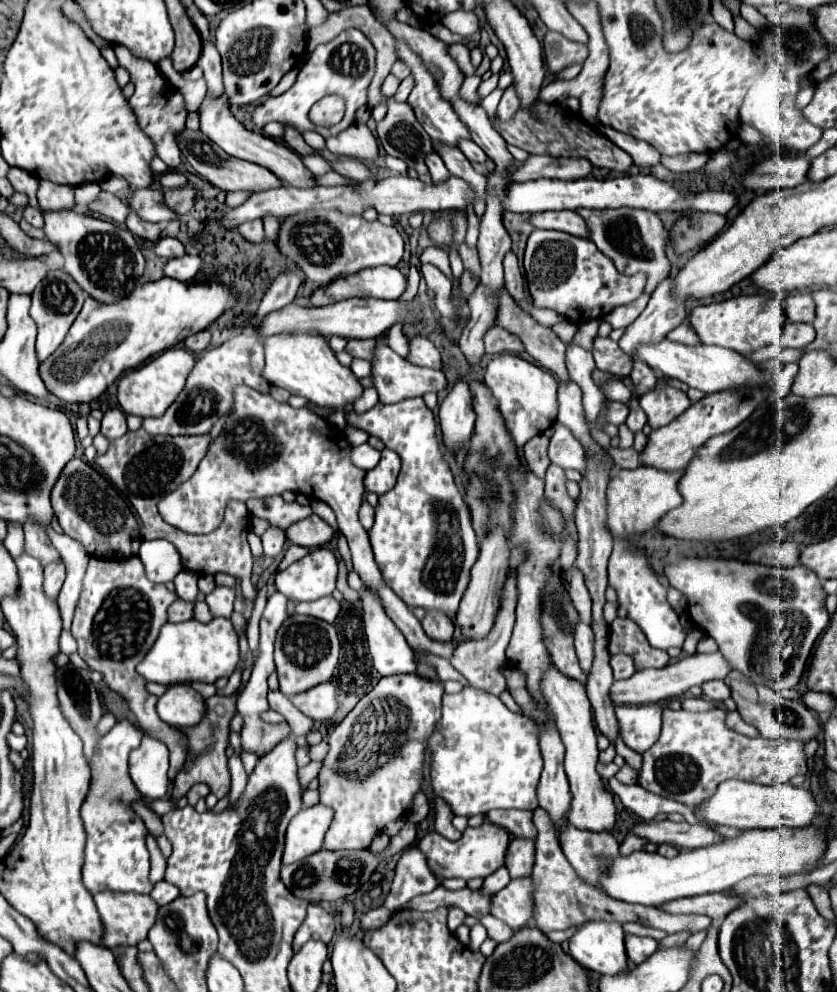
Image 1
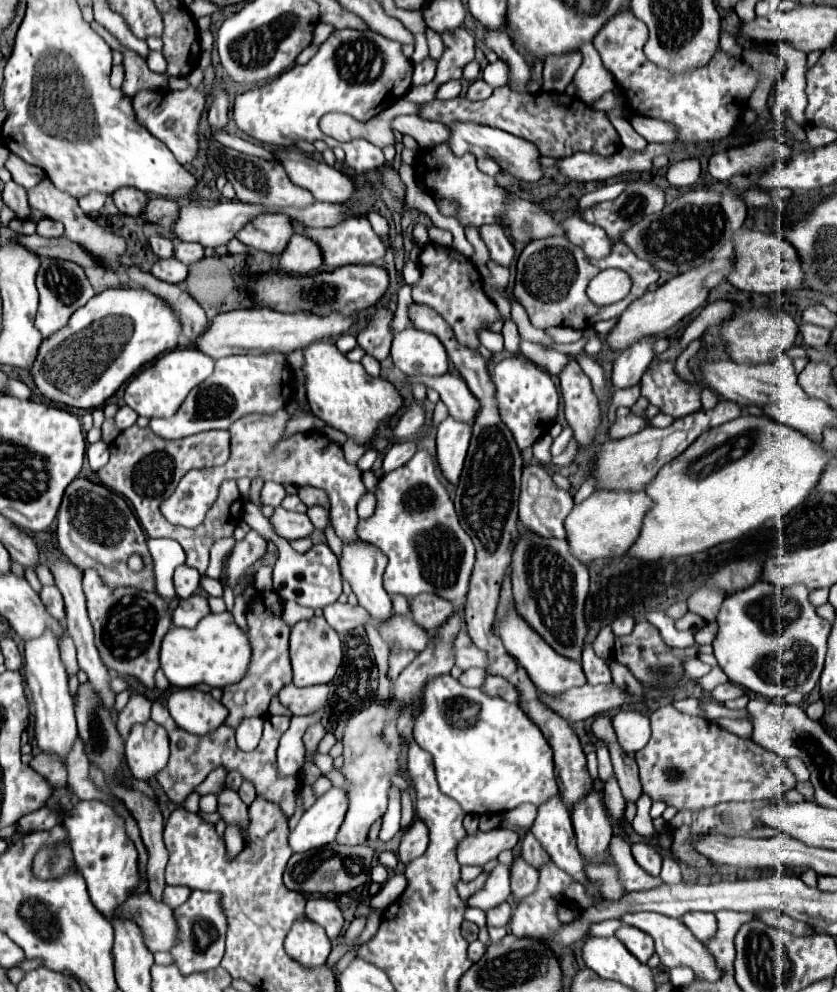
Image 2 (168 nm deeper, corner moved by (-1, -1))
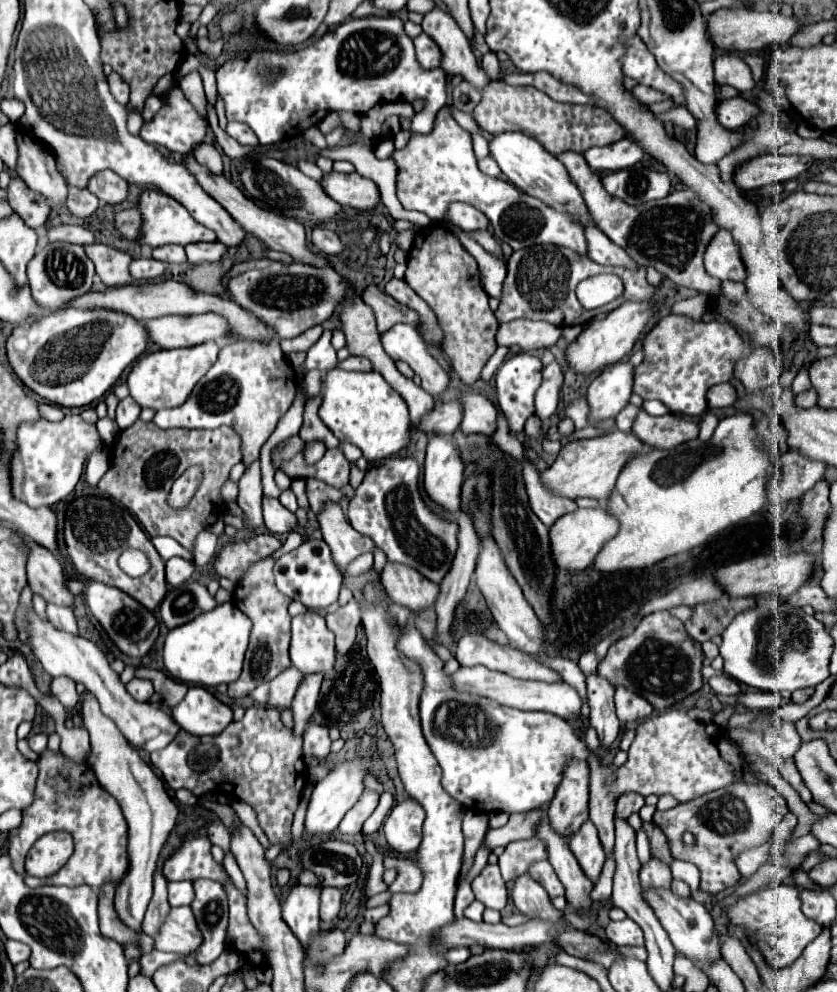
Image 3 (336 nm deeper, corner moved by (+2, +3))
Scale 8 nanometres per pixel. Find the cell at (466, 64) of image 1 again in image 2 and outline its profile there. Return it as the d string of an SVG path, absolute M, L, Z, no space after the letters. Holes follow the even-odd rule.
M428 28L428 48L430 48L430 56L438 62L440 58L442 58L442 54L444 54L444 42L442 42L442 36L440 34L436 34L434 30L430 30Z

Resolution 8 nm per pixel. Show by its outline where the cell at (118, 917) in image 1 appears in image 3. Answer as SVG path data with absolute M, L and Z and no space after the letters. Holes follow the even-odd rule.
M189 906L171 908L159 936L155 938L155 948L187 956L191 950L197 950L197 946L201 946L201 930L197 930L193 910Z

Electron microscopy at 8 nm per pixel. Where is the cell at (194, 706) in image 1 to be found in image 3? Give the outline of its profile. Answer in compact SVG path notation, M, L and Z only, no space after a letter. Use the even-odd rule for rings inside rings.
M191 686L187 696L173 708L173 718L189 734L207 736L223 732L233 720L233 712L205 688Z

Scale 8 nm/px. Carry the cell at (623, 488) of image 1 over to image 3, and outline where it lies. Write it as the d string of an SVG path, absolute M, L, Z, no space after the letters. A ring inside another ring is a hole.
M601 506L593 510L575 510L571 514L561 516L551 528L549 528L549 542L553 546L553 562L557 562L557 570L585 570L593 564L597 552L603 548L603 544L613 538L619 530L619 522Z

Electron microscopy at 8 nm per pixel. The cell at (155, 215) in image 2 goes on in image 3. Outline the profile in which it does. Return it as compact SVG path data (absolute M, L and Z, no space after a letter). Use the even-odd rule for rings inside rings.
M137 208L117 212L115 214L115 228L123 234L123 238L133 240L137 236L137 232L141 230L141 216L139 216Z

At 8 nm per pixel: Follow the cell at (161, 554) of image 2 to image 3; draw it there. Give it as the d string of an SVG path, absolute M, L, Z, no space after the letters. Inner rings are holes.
M159 536L159 538L151 538L151 542L163 560L169 560L173 556L189 556L189 552L183 546L177 546L177 542L173 542L173 538Z

